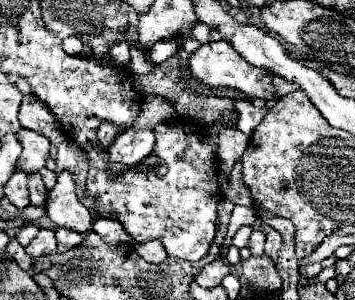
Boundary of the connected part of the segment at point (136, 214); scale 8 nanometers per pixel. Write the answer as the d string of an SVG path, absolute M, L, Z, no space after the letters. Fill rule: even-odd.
M185 118L157 124L153 128L153 154L157 156L157 164L135 164L119 176L89 172L87 194L97 202L95 212L103 218L119 220L135 242L157 238L169 256L189 262L201 260L215 238L217 204L221 202L216 161L217 136L225 126L235 128L237 124L215 122L213 126L195 126ZM161 164L167 166L165 176L157 176L157 166Z

